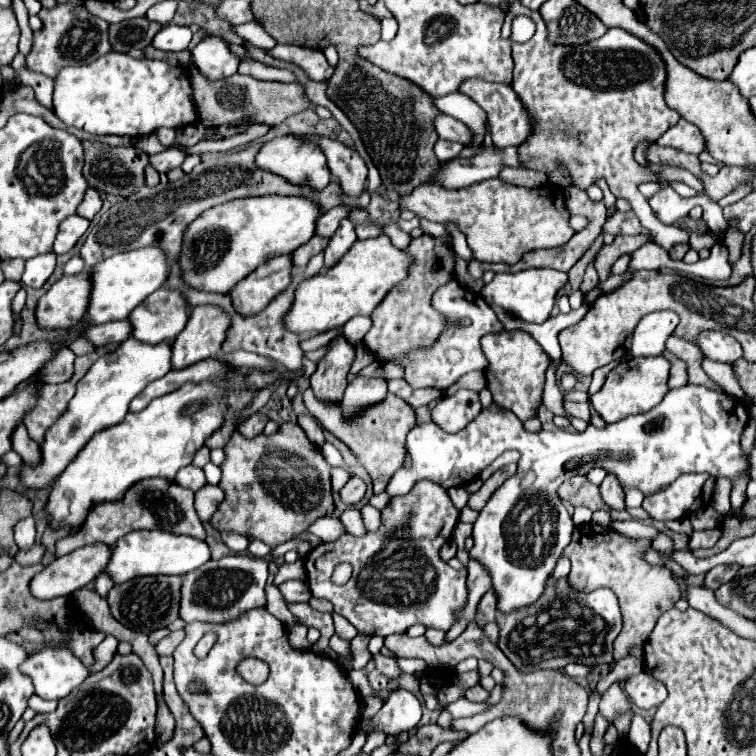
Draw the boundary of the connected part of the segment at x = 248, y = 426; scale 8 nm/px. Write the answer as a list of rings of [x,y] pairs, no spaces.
[[[257,412],[247,422],[243,422],[243,426],[239,426],[239,432],[243,436],[247,436],[247,438],[255,438],[255,436],[259,436],[263,432],[263,428],[265,428],[267,422],[269,422],[269,416]]]

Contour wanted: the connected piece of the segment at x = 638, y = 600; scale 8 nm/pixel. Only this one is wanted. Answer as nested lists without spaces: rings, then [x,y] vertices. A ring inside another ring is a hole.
[[[585,524],[581,528],[575,528],[573,532],[573,540],[571,544],[565,548],[565,556],[571,560],[571,572],[569,572],[569,584],[577,590],[597,590],[597,588],[609,588],[615,592],[615,596],[619,598],[619,606],[621,606],[621,614],[623,614],[623,630],[615,640],[615,660],[621,660],[625,656],[629,656],[629,648],[641,642],[647,642],[649,634],[653,632],[659,616],[667,610],[671,610],[675,606],[675,602],[681,598],[681,586],[677,582],[677,578],[673,576],[673,572],[669,568],[657,568],[657,566],[649,566],[643,558],[641,552],[649,546],[649,540],[645,538],[627,538],[623,534],[613,532],[611,528],[599,526],[599,524]]]

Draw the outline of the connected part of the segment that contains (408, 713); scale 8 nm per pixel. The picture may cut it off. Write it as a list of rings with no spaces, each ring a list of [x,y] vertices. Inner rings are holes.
[[[391,690],[389,700],[383,704],[379,714],[373,718],[373,726],[367,730],[383,730],[391,736],[411,732],[421,720],[421,702],[407,690]]]

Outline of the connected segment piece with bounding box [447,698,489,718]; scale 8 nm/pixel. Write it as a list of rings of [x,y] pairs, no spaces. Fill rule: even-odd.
[[[459,698],[459,700],[455,700],[455,702],[451,702],[451,704],[447,706],[447,710],[449,710],[449,714],[451,714],[453,718],[473,716],[473,714],[477,714],[477,712],[483,712],[485,708],[489,708],[489,706],[485,706],[485,704],[473,704],[473,702],[465,702],[465,698]]]

